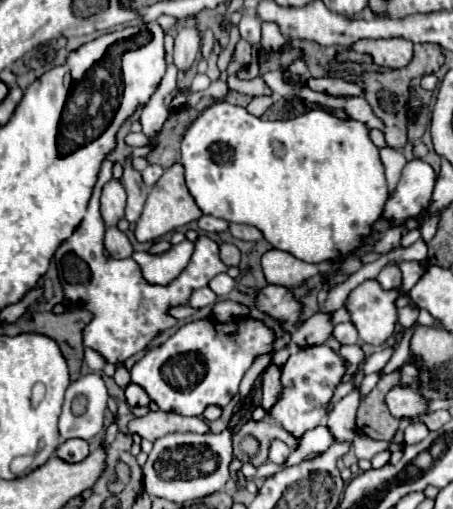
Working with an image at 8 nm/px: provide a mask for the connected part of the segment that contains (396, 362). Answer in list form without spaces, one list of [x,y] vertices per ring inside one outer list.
[[[410,328],[410,330],[406,330],[406,334],[404,334],[404,338],[402,338],[402,342],[400,342],[400,346],[396,348],[396,352],[392,354],[392,358],[390,358],[390,362],[382,368],[382,374],[388,374],[388,372],[392,372],[392,370],[398,370],[406,360],[408,360],[408,340],[410,340],[410,336],[412,336],[412,332],[414,332],[414,328]]]

